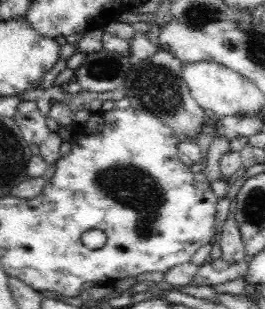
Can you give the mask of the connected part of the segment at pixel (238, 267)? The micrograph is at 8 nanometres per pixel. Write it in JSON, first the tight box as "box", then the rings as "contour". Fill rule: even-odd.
{"box":[189,256,248,286],"contour":[[[221,256],[217,259],[211,260],[207,258],[205,262],[199,265],[197,274],[191,278],[189,284],[195,286],[215,286],[215,284],[225,284],[235,278],[243,278],[247,274],[248,263],[241,262],[227,262]]]}

